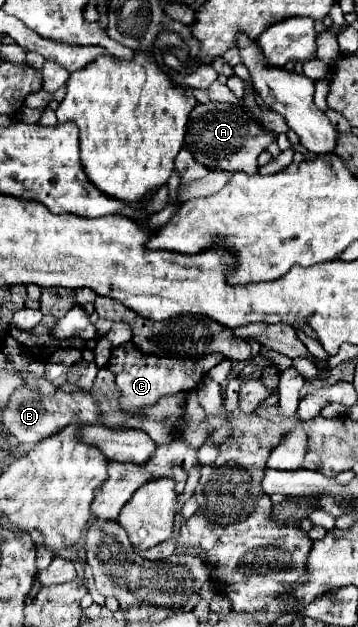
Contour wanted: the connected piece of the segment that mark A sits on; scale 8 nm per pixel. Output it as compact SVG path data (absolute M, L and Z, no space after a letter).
M197 103L191 111L189 123L187 123L187 135L185 145L191 149L195 159L205 167L217 167L227 171L245 171L255 173L259 169L257 157L263 153L275 137L271 133L265 133L261 125L239 105L235 103Z

